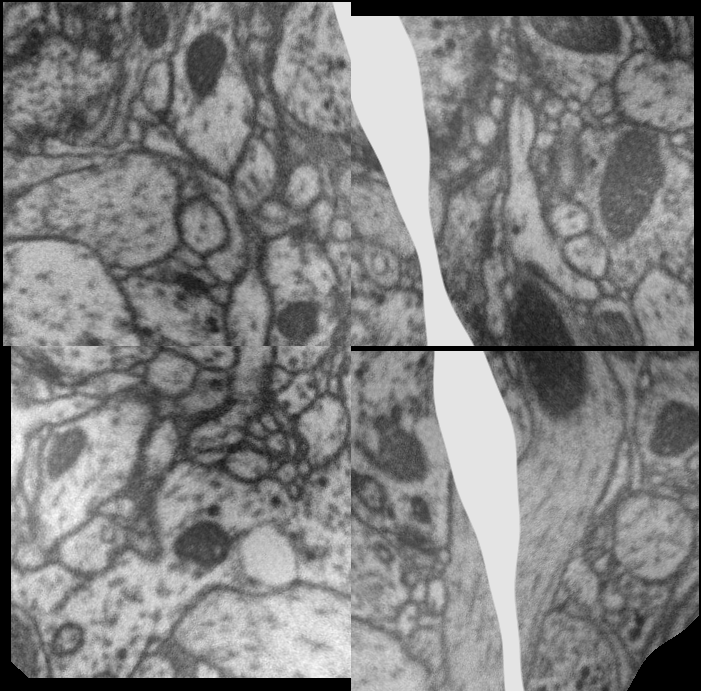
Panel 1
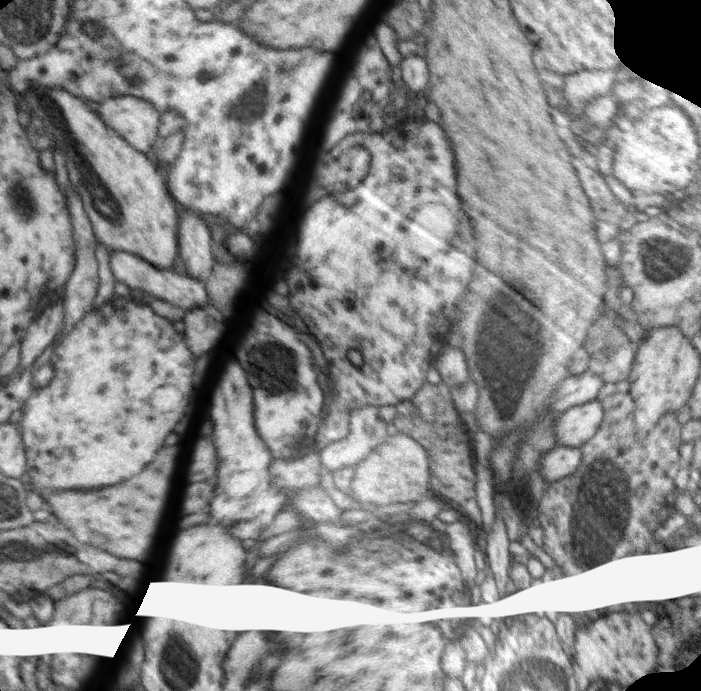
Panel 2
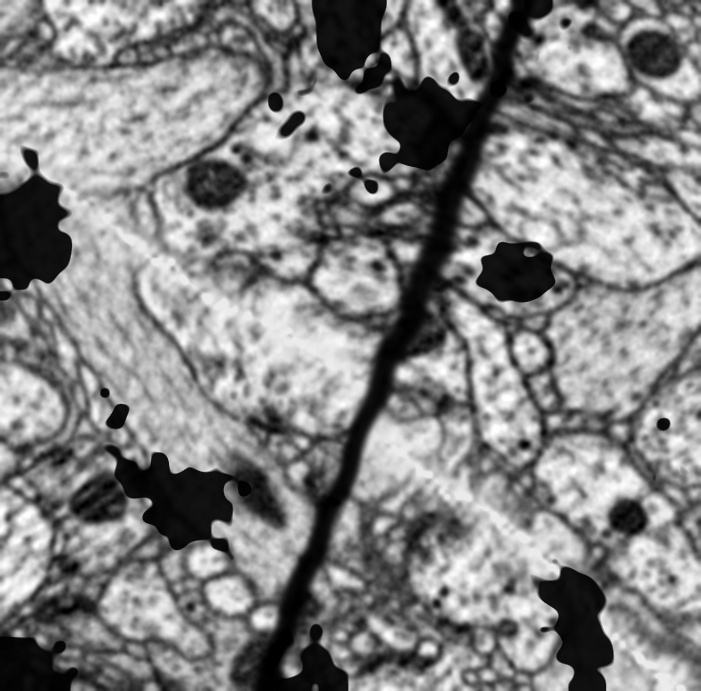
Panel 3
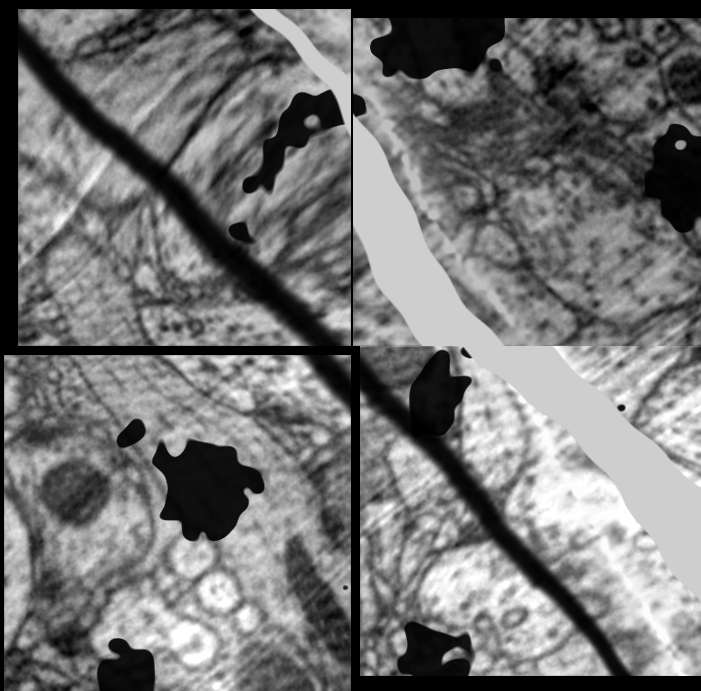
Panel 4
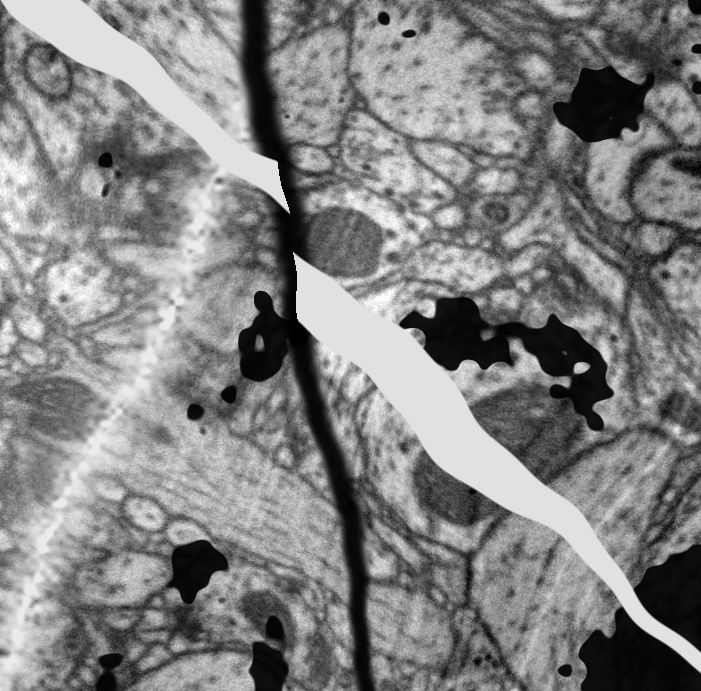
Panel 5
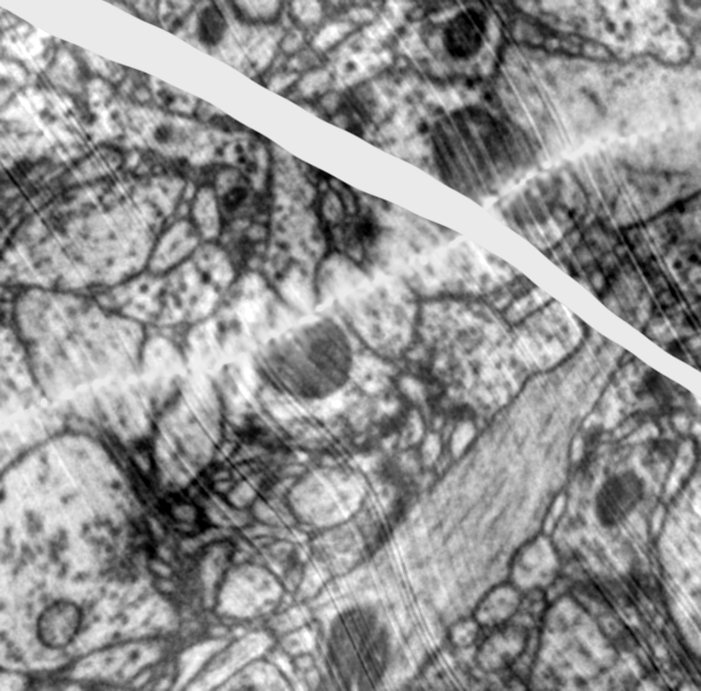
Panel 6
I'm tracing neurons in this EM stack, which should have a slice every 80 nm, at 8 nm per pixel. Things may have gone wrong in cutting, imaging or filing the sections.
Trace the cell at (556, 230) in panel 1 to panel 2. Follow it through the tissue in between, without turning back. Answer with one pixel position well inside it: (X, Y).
(555, 465)

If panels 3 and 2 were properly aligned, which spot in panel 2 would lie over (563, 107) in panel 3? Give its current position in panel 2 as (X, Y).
(35, 338)

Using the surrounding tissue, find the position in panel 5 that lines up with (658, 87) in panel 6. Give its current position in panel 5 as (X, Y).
(594, 613)

